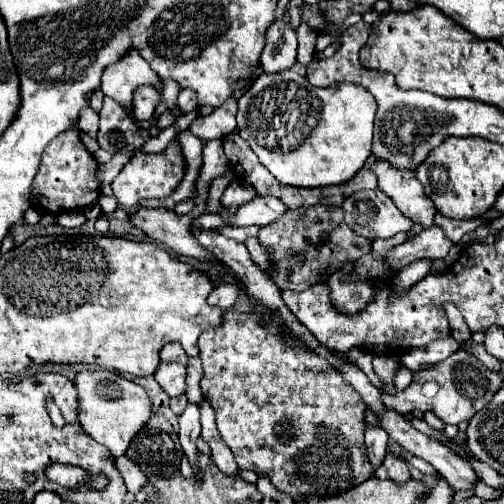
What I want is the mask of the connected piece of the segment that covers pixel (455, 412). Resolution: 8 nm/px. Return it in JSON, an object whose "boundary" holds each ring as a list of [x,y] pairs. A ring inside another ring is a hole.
{"boundary":[[[459,348],[443,362],[415,372],[413,382],[403,392],[395,392],[393,396],[381,394],[381,402],[387,410],[397,410],[399,414],[407,414],[413,410],[431,410],[445,424],[459,424],[463,420],[471,420],[481,408],[485,408],[491,402],[493,394],[501,388],[501,382],[503,374],[493,374],[491,370],[485,370],[485,366],[477,362],[477,358]]]}

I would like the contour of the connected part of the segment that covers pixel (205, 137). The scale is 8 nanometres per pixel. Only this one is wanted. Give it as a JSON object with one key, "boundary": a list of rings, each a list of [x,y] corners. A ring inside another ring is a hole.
{"boundary":[[[229,98],[225,102],[225,106],[219,106],[223,110],[213,110],[211,114],[207,116],[201,116],[197,118],[189,130],[193,132],[193,135],[197,136],[199,140],[203,142],[209,142],[209,140],[221,140],[225,138],[227,134],[231,134],[235,130],[235,114],[237,114],[237,100],[235,98]]]}

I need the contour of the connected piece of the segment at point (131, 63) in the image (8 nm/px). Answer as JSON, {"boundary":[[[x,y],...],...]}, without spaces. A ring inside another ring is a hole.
{"boundary":[[[133,48],[127,50],[119,58],[119,62],[107,66],[101,78],[101,90],[105,92],[105,96],[113,98],[123,108],[133,108],[133,92],[137,90],[137,86],[145,86],[145,84],[157,90],[163,88],[161,78]]]}

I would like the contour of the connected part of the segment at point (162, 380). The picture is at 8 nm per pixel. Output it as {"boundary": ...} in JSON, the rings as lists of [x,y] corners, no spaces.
{"boundary":[[[161,362],[153,376],[169,396],[179,396],[185,392],[185,366]]]}

